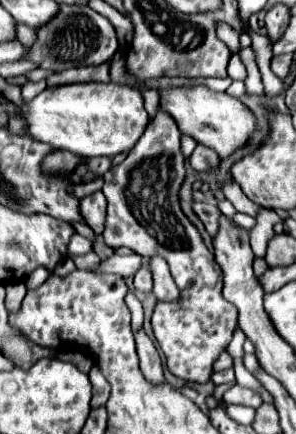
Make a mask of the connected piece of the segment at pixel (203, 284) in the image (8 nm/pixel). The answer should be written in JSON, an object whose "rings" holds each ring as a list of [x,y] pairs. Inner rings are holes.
{"rings":[[[159,109],[127,159],[103,175],[103,193],[109,201],[103,239],[113,249],[125,245],[143,257],[159,255],[169,263],[181,295],[171,303],[157,301],[151,317],[153,335],[175,377],[189,383],[207,383],[213,363],[233,339],[237,309],[223,299],[221,267],[217,267],[199,231],[179,207],[179,187],[185,179],[185,157],[181,155],[179,137],[175,121]]]}

